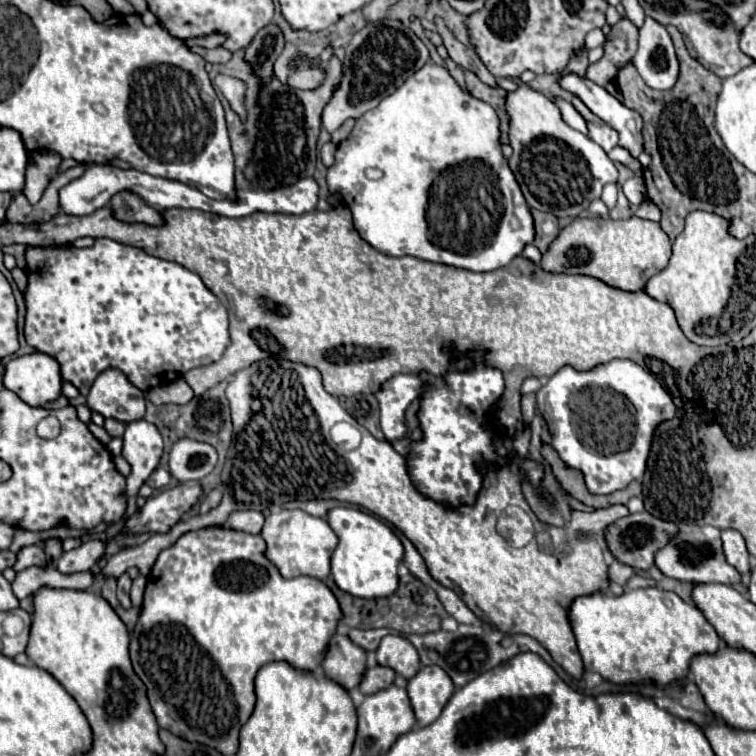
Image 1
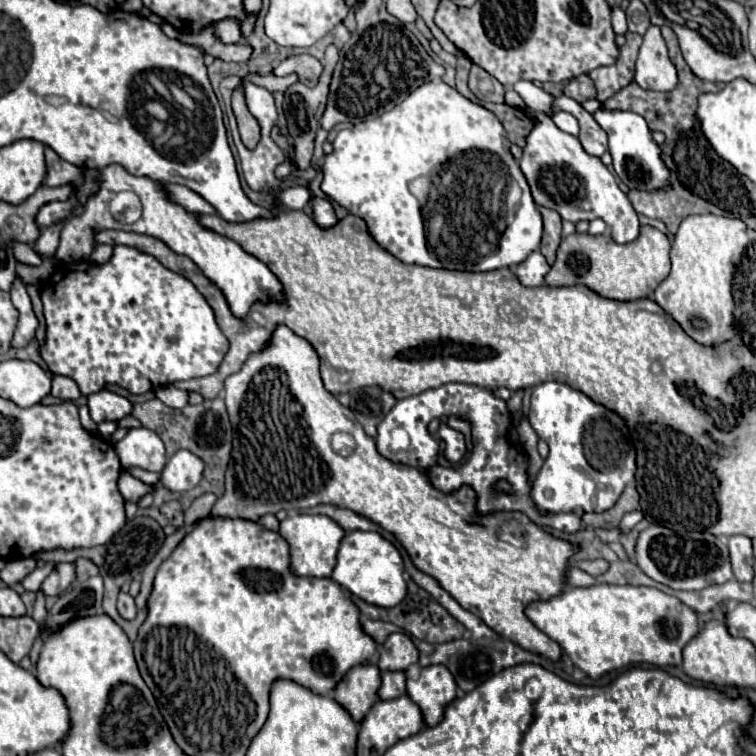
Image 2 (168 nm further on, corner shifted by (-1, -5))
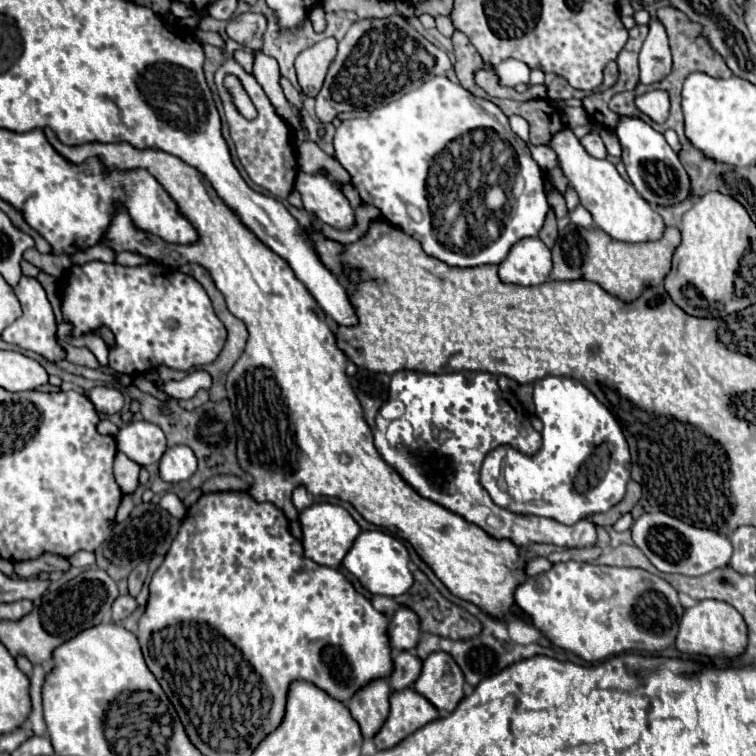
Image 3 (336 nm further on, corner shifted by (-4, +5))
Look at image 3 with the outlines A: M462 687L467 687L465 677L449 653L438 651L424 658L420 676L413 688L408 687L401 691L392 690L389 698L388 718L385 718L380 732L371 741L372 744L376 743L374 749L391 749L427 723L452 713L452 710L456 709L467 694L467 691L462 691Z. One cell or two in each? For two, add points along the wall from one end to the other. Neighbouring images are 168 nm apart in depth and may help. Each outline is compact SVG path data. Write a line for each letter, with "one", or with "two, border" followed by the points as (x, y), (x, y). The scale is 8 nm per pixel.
A: two, border (413, 688), (424, 696), (441, 715)

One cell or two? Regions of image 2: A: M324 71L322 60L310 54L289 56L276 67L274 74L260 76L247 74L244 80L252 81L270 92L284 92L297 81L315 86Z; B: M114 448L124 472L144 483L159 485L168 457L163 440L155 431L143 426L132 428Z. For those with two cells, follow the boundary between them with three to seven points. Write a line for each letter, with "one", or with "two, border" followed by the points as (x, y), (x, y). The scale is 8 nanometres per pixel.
A: two, border (273, 74), (287, 75), (293, 73), (297, 80)
B: two, border (123, 469), (125, 467), (138, 466), (149, 471), (156, 471), (159, 474)

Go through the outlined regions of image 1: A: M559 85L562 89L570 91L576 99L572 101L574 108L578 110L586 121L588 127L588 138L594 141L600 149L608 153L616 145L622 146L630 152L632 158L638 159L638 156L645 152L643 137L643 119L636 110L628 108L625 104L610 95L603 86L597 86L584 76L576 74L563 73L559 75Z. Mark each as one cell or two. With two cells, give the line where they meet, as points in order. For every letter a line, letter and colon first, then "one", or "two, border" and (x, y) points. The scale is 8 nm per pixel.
A: two, border (575, 99), (580, 100), (615, 131), (617, 134), (617, 144)

